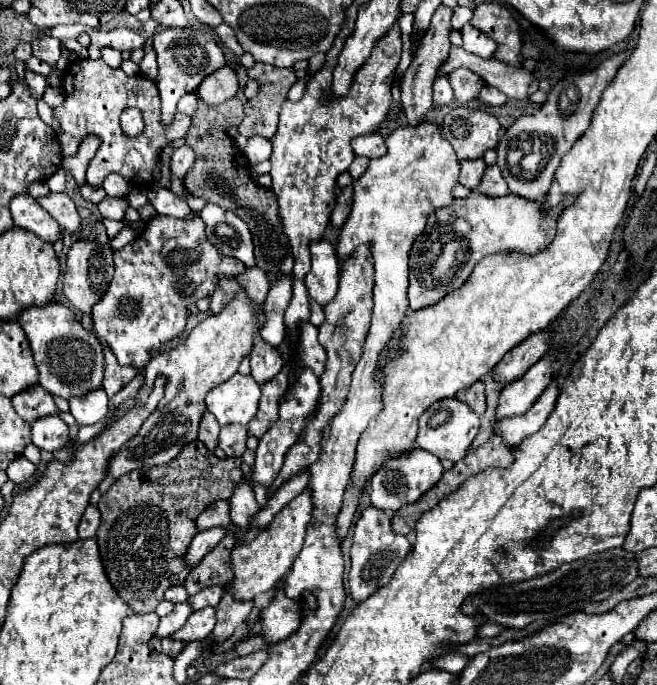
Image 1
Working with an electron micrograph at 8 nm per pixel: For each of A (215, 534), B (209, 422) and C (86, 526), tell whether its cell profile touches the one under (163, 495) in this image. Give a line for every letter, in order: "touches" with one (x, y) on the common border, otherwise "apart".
A: touches (186, 551)
B: touches (205, 445)
C: touches (99, 519)

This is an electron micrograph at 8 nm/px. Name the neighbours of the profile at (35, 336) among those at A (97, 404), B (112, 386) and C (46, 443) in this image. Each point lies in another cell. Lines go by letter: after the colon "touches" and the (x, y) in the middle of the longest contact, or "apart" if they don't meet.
A: touches (85, 395)
B: touches (105, 367)
C: apart

